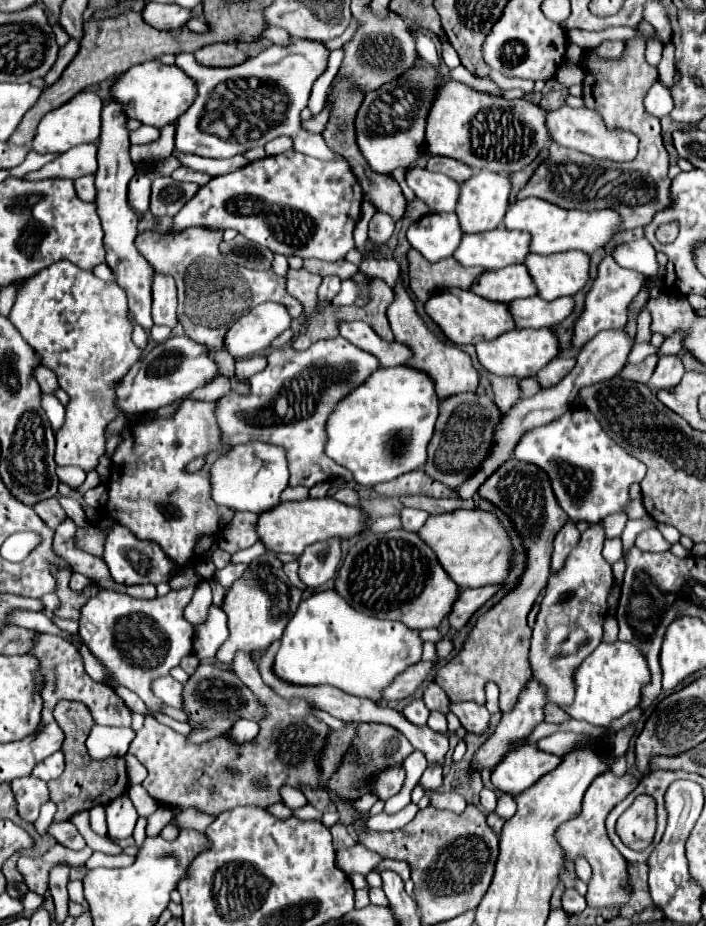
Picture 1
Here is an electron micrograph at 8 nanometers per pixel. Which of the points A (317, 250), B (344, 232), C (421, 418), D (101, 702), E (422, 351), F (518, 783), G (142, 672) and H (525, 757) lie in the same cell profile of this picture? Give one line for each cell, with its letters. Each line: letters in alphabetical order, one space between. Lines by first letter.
A B
C
D
E
F H
G

